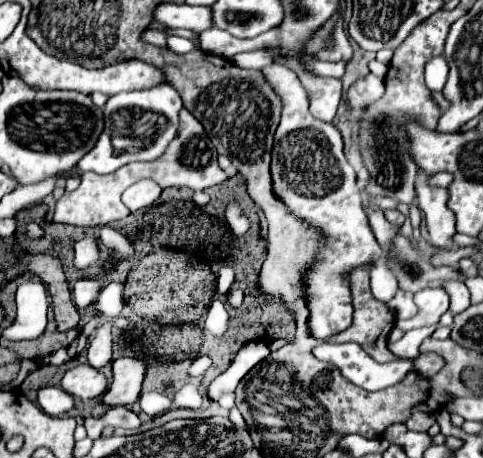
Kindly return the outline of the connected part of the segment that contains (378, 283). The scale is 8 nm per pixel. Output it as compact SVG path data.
M378 259L378 261L372 265L370 275L372 275L370 285L372 285L374 297L376 297L378 301L382 301L382 303L388 303L388 301L396 295L396 291L398 291L398 281L396 281L396 277L392 275L392 271L388 269L388 265L386 265L382 259Z

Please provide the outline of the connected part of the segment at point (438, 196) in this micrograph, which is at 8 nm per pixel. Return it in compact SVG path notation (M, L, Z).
M418 173L416 193L420 211L424 213L430 231L430 243L438 249L454 249L452 237L456 235L456 229L454 215L450 213L450 209L446 209L446 189L428 189L426 181L428 177L424 173Z

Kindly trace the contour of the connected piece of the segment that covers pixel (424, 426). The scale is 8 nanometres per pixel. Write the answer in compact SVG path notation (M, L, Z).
M416 411L410 415L410 419L406 421L406 427L412 431L428 431L430 425L434 423L434 413L424 413L424 411Z

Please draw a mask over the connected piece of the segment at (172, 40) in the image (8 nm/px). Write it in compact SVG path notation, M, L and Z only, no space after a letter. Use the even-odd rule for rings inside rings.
M170 35L168 37L168 47L174 51L174 53L190 53L196 49L196 45L184 37L178 37L178 35Z

